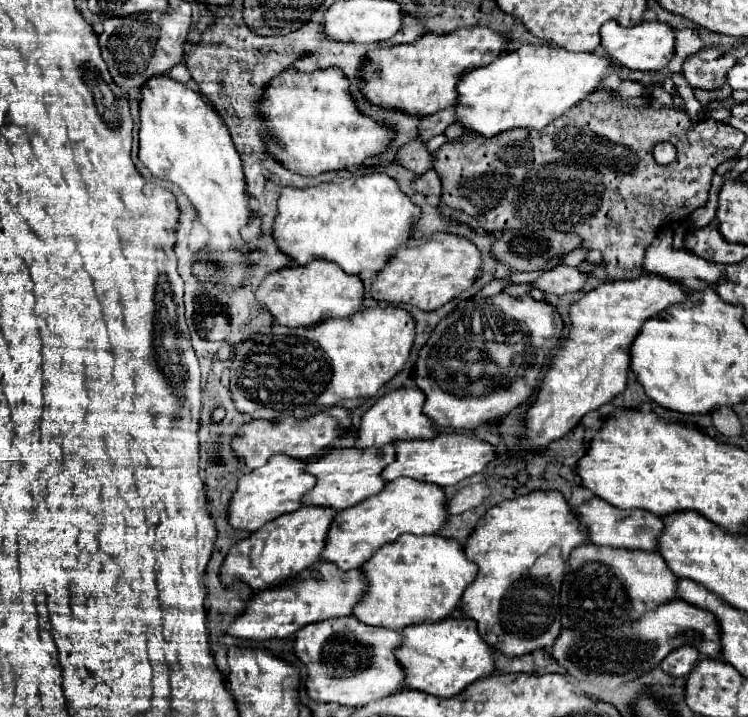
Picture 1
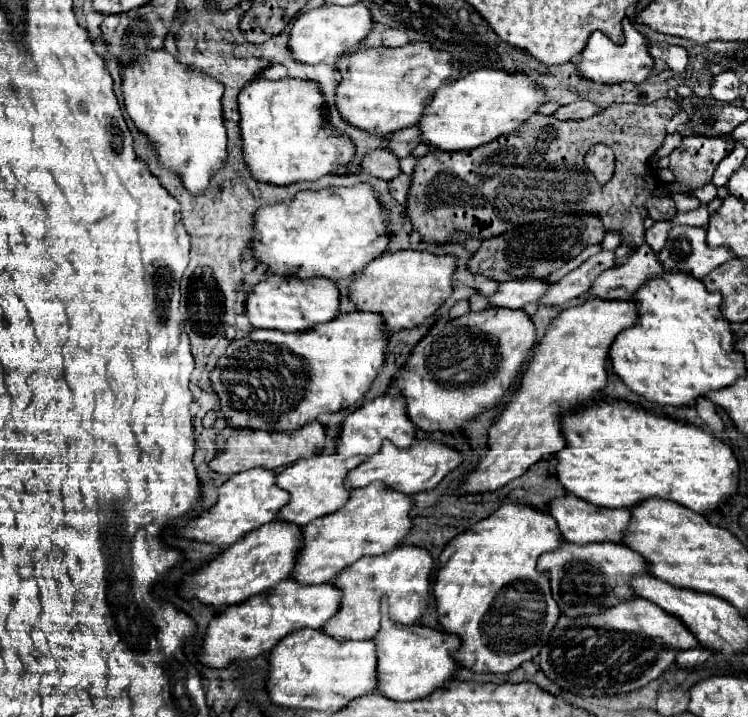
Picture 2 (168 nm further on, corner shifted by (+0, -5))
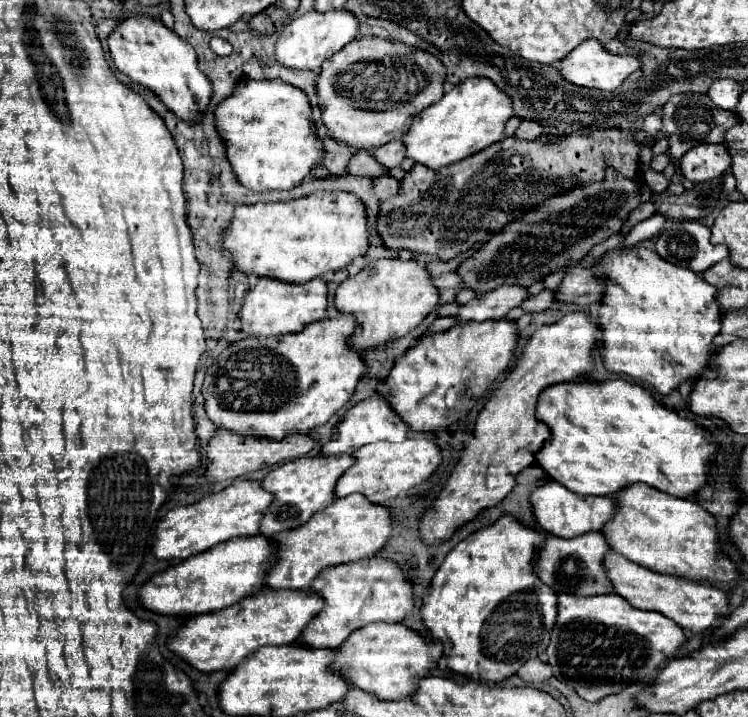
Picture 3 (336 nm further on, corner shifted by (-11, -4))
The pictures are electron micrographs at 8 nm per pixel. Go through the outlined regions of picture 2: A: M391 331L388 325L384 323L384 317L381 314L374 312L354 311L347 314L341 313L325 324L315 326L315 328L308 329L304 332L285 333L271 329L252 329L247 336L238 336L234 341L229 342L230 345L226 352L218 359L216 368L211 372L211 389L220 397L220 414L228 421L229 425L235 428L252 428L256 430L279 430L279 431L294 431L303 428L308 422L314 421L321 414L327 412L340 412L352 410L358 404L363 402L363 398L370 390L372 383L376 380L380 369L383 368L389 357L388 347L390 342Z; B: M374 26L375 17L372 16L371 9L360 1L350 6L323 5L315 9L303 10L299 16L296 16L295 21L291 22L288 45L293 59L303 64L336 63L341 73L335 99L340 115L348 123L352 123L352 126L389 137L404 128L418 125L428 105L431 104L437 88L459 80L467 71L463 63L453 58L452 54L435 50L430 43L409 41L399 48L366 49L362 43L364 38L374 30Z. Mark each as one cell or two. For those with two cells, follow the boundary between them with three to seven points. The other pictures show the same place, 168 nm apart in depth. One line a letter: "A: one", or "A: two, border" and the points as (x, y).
A: one
B: two, border (365, 48), (358, 48), (346, 53), (336, 63)

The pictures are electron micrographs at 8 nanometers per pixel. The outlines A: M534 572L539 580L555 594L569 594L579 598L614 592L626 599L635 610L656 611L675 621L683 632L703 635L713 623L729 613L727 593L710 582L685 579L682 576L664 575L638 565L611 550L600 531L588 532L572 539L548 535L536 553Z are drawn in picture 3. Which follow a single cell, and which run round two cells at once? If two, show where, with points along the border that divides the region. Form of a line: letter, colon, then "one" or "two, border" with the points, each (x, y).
A: two, border (610, 550), (602, 557), (602, 564), (605, 577), (612, 591)

